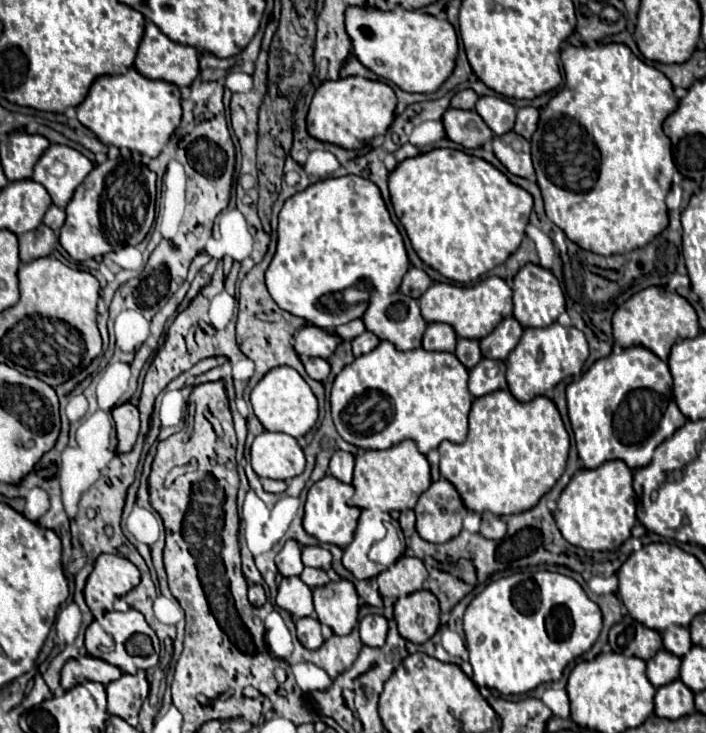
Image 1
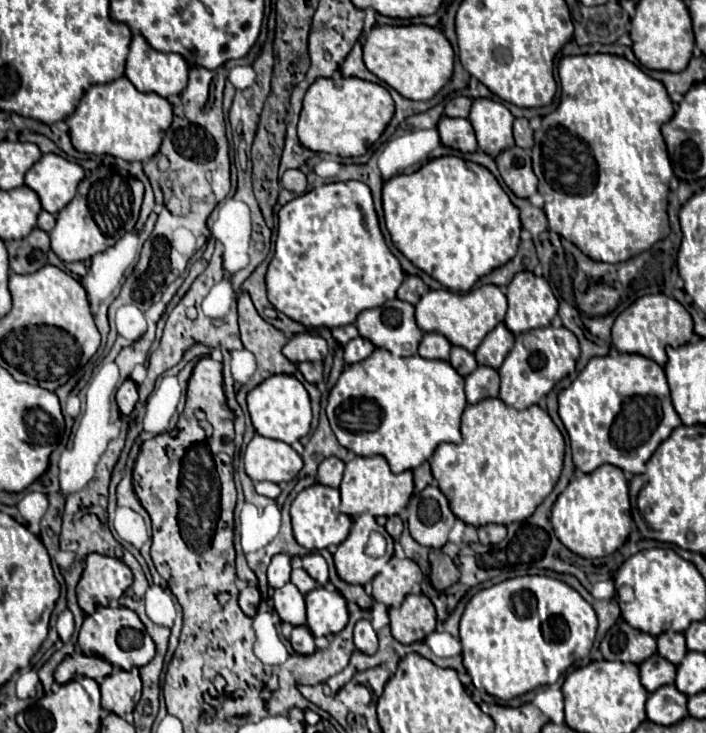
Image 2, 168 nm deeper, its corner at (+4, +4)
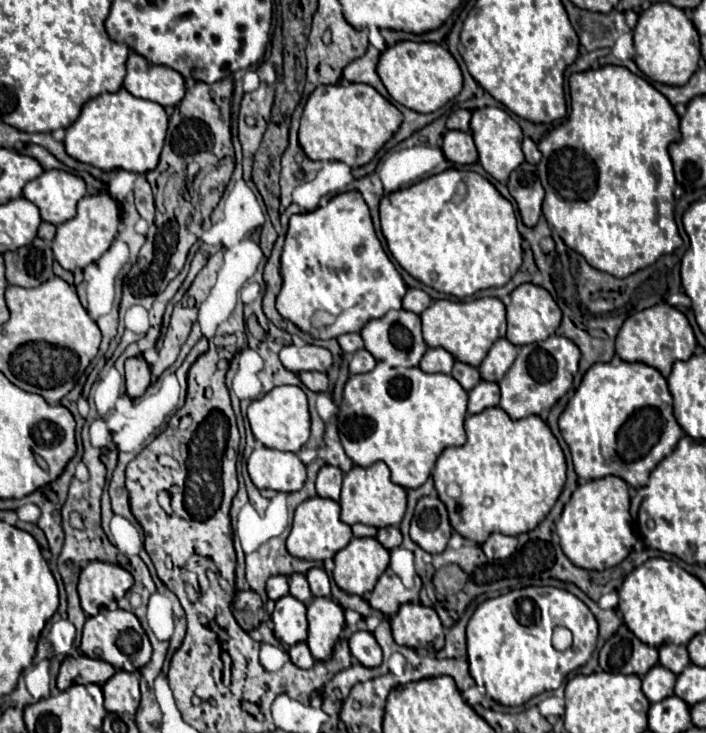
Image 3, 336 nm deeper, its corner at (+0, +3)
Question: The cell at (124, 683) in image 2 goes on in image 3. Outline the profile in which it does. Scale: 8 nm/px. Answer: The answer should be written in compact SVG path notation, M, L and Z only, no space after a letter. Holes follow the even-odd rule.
M118 670L104 686L104 706L108 712L114 714L128 714L134 716L140 704L140 680L132 672Z

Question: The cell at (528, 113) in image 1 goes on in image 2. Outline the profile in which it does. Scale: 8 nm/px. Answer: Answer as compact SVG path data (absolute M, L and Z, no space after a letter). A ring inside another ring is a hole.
M516 119L514 121L514 139L516 139L516 145L522 147L522 149L532 149L534 147L532 129L528 127L526 119Z

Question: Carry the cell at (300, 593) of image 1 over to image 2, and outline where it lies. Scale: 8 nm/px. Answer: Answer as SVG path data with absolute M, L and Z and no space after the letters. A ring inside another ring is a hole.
M286 583L284 587L274 591L272 605L282 623L290 623L294 627L306 625L304 597L300 595L300 591L296 591L296 587L292 587L292 583Z

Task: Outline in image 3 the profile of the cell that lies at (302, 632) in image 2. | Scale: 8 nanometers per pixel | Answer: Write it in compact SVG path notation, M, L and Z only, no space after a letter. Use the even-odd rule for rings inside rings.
M300 642L300 644L294 644L288 648L288 654L290 654L290 660L298 666L298 668L312 668L314 666L314 658L310 654L310 648L306 646L306 642Z

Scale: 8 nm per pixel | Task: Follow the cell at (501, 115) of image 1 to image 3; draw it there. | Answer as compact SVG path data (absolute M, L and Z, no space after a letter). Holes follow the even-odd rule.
M486 106L480 110L472 112L472 120L470 120L470 130L478 148L478 156L480 156L480 164L482 168L494 176L500 182L506 182L510 172L514 168L518 168L524 162L524 154L522 154L522 130L518 126L518 122L502 108L498 106Z

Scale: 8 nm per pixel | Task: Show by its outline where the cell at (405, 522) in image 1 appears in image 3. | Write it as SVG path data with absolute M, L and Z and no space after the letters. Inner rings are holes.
M396 526L380 528L378 534L376 534L376 538L378 538L380 544L382 544L384 548L388 548L388 550L392 550L392 548L396 548L396 546L402 544L402 534L400 534L400 530L398 530Z

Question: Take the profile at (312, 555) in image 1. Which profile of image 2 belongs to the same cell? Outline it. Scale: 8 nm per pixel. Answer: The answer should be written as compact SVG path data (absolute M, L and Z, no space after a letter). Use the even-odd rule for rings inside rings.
M314 553L314 555L306 555L302 559L302 567L306 569L306 573L318 583L318 585L328 585L328 565L324 561L322 555Z

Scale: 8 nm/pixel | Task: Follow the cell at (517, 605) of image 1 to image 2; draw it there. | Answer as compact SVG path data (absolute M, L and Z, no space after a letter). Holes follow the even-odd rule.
M544 575L514 577L478 591L468 601L460 621L462 657L468 675L476 687L480 685L488 695L504 701L520 697L542 685L554 685L560 675L574 665L574 661L584 659L590 653L594 637L596 613L592 611L592 605L586 603L570 585Z

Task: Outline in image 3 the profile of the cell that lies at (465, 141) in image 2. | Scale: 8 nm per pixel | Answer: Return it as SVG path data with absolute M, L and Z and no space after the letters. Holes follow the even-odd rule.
M448 130L442 138L442 152L452 164L474 164L478 160L478 150L468 132Z

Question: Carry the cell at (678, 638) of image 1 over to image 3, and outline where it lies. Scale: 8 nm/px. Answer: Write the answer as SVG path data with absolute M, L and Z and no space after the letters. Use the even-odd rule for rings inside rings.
M664 644L658 650L660 650L660 664L666 666L668 670L672 670L674 674L680 674L690 664L690 656L688 656L686 646Z

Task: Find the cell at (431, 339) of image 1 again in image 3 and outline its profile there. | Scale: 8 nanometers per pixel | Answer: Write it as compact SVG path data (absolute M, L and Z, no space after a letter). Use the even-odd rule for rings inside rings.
M428 348L426 354L420 360L420 368L424 372L444 372L444 374L450 374L452 364L454 364L454 356L448 350L444 350L444 348Z

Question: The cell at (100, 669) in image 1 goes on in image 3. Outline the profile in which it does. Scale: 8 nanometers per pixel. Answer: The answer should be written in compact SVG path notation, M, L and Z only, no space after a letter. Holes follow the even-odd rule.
M84 654L80 656L66 656L60 666L58 674L58 688L66 690L74 684L104 684L108 678L114 676L114 668L104 660L92 660Z

